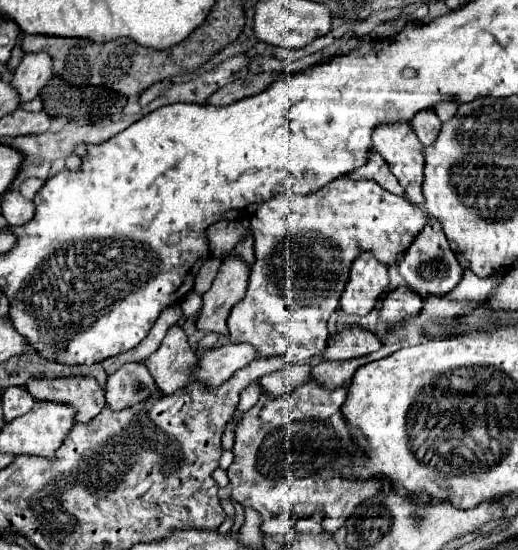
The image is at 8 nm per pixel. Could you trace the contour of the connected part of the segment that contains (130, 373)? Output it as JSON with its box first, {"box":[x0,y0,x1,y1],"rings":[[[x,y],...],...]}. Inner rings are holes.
{"box":[105,362,157,410],"rings":[[[131,362],[121,366],[115,374],[107,378],[105,384],[105,406],[113,410],[131,408],[133,404],[145,402],[153,392],[157,390],[157,384],[147,368],[139,362]]]}

